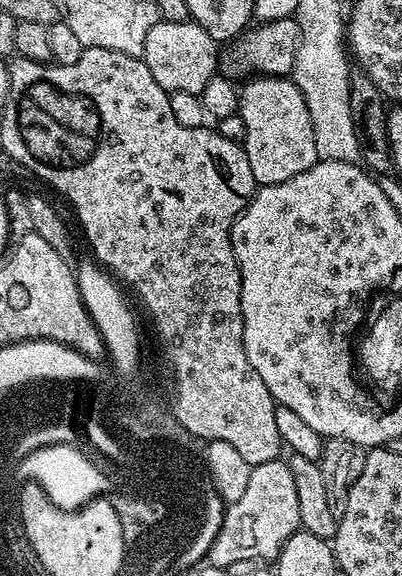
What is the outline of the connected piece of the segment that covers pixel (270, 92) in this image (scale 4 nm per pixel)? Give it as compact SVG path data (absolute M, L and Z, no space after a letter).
M257 76L239 90L239 113L245 125L245 155L258 187L275 186L299 176L318 162L315 132L307 100L288 77Z

